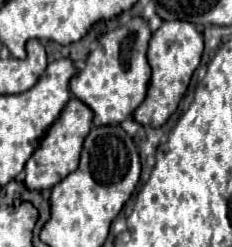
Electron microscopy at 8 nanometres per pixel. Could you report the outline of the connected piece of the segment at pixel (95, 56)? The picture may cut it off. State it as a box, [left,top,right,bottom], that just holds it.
[71,17,151,125]

